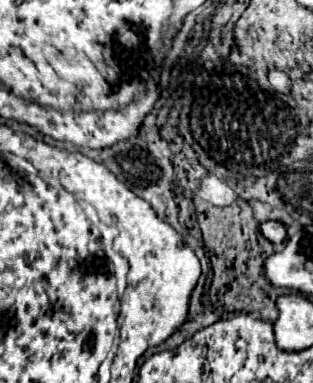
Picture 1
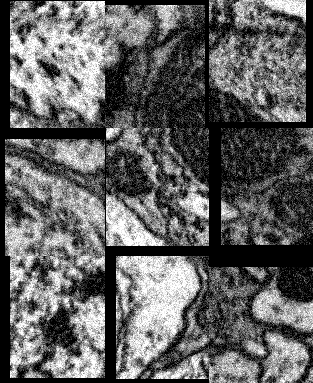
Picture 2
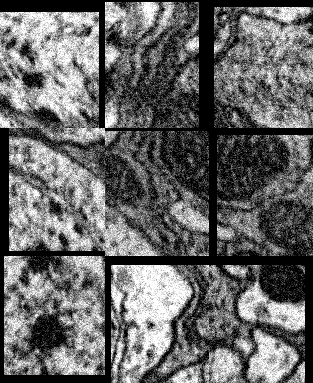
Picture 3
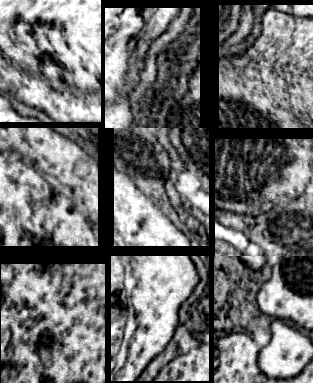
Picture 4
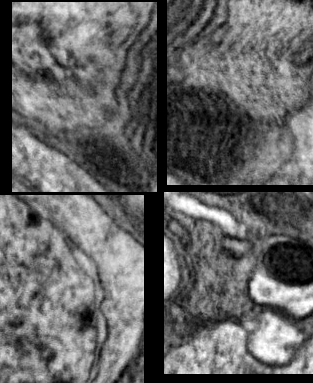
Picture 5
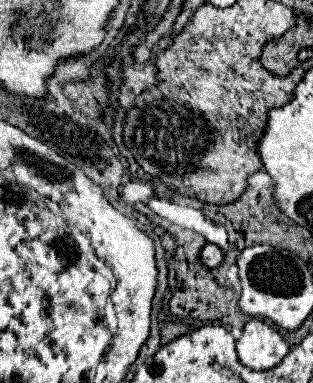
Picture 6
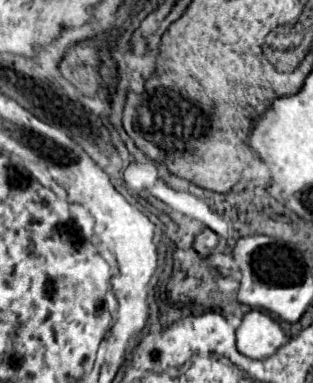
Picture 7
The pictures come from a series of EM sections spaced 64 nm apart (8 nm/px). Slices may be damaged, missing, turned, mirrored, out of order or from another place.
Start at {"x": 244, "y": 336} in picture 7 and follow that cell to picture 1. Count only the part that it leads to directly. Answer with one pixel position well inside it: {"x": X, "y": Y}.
{"x": 297, "y": 329}

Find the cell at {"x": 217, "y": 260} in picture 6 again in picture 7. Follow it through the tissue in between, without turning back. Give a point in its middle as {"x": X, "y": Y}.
{"x": 207, "y": 242}

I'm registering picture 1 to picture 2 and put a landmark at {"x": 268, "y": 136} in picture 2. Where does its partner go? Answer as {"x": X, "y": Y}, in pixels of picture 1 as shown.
{"x": 263, "y": 122}

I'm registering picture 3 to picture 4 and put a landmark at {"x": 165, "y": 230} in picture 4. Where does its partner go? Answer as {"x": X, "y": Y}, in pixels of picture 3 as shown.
{"x": 142, "y": 246}

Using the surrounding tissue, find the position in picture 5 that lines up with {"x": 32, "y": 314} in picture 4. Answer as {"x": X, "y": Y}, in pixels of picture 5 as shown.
{"x": 9, "y": 319}

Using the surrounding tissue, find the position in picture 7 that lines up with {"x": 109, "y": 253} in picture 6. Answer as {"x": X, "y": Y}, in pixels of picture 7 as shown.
{"x": 113, "y": 238}

